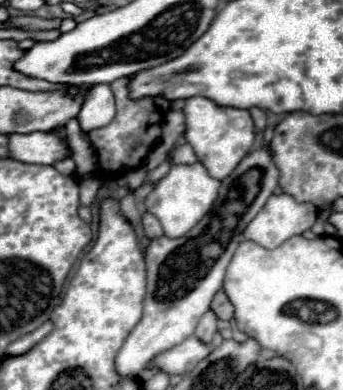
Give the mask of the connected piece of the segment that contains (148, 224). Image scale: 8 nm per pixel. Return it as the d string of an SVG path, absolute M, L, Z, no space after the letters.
M151 213L143 215L143 229L145 229L145 235L149 239L157 239L157 237L163 235L163 227L161 227L159 219L155 215L151 215Z

